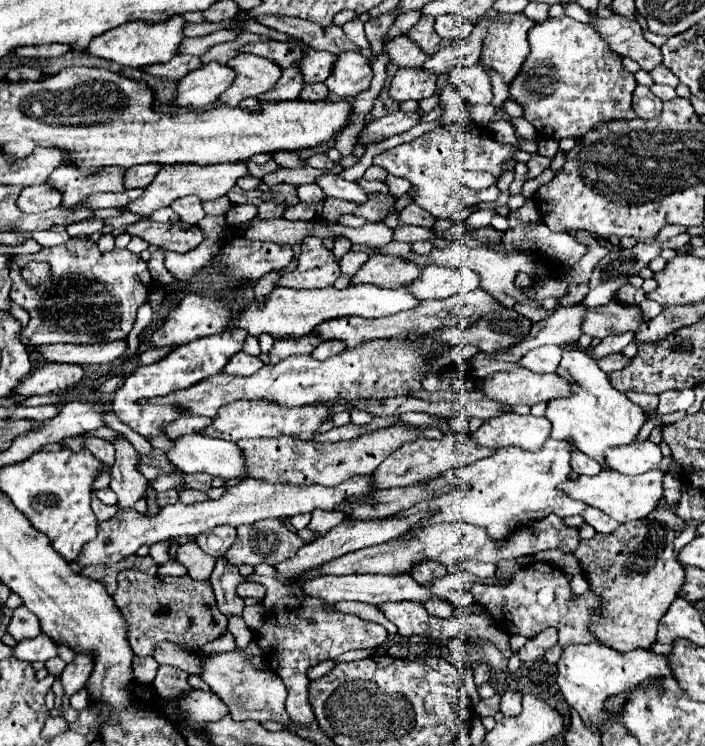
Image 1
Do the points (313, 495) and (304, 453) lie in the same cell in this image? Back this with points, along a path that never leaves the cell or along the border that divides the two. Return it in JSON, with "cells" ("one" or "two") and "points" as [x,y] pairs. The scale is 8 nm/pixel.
{"cells":"two","points":[[247,477],[271,482],[273,485],[307,487],[322,485],[332,487],[339,486],[342,482],[356,476],[372,475]]}

